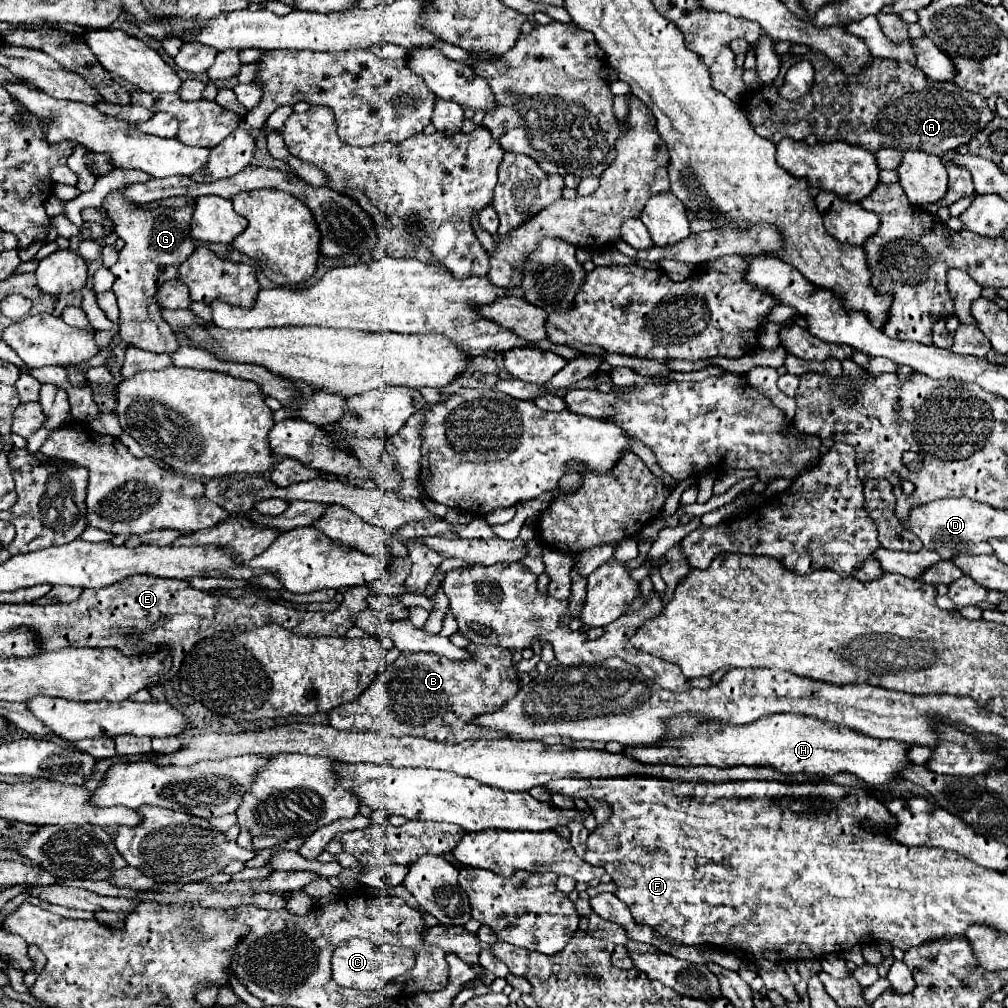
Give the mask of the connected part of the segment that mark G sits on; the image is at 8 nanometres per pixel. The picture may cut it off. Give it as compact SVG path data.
M120 191L107 195L102 205L114 219L118 237L126 241L126 247L120 251L116 265L110 269L116 277L112 291L116 293L120 307L118 333L128 345L140 347L144 351L174 353L180 347L180 343L174 337L168 323L164 323L162 319L162 307L156 301L156 293L162 283L178 277L178 267L194 251L194 243L190 237L190 219L194 207L188 205L182 209L144 211L138 205L124 201Z

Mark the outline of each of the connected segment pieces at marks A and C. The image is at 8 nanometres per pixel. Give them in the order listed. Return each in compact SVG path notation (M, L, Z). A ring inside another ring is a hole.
M818 51L792 55L792 59L784 61L772 87L746 95L744 111L754 131L772 143L778 143L784 137L802 141L804 137L814 135L820 143L846 141L874 153L884 147L898 147L902 151L926 151L932 155L942 155L944 151L968 143L996 117L982 95L964 91L950 81L932 81L910 63L874 57L868 71L846 75ZM804 59L810 61L816 71L814 85L804 97L790 103L780 97L778 87L782 85L786 71Z
M348 939L336 947L332 953L332 979L340 987L352 989L384 989L388 983L398 981L414 967L416 951L408 947L390 947L390 945L376 945L366 939Z

